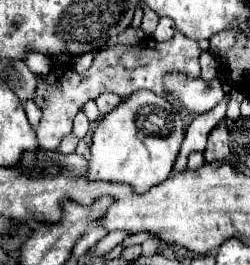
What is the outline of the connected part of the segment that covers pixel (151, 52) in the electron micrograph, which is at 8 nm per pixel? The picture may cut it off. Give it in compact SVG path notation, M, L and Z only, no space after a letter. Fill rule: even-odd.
M176 31L174 37L166 43L146 41L138 47L126 47L126 45L106 47L94 55L90 69L84 73L78 73L72 67L56 67L50 75L42 75L42 77L38 75L34 103L42 111L42 119L36 131L40 147L48 147L52 151L58 149L60 139L72 131L72 119L76 117L76 113L84 107L88 99L96 99L100 93L112 91L112 93L118 93L120 97L128 97L132 91L148 89L148 91L154 91L156 95L164 95L162 75L166 75L168 71L184 71L193 79L200 77L201 53L198 41ZM52 75L54 79L50 81Z

